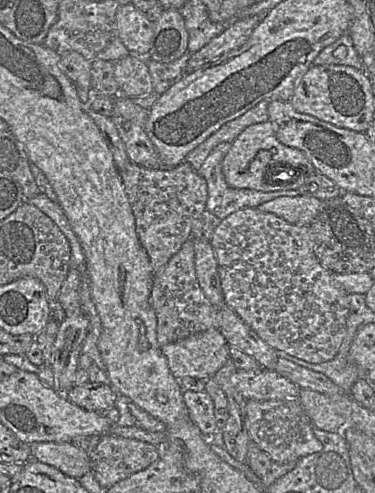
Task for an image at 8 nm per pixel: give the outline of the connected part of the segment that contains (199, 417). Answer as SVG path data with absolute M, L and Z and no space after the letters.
M205 390L201 392L184 391L183 400L191 420L204 436L210 438L217 431L212 398Z

